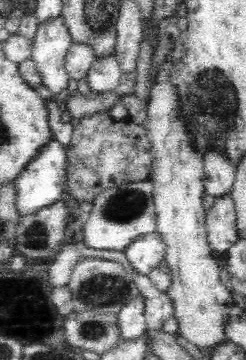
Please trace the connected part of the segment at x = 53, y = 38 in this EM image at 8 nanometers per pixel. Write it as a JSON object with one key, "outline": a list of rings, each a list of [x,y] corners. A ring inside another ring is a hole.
{"outline":[[[60,17],[39,24],[31,49],[31,58],[40,74],[40,83],[54,97],[68,87],[69,73],[64,58],[71,47],[68,28]]]}

